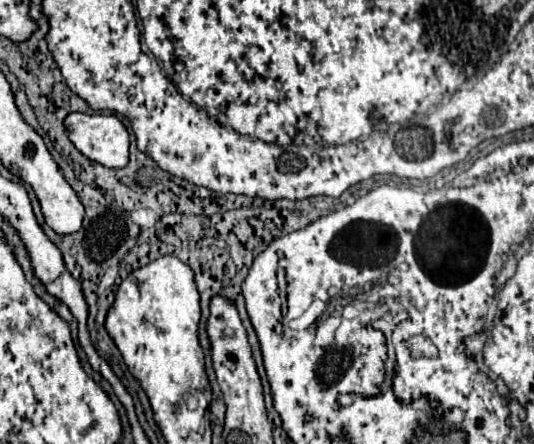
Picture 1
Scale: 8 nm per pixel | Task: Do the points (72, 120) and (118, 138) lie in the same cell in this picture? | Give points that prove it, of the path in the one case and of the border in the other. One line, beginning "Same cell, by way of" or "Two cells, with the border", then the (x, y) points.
Same cell, by way of (93, 138), (116, 140)

